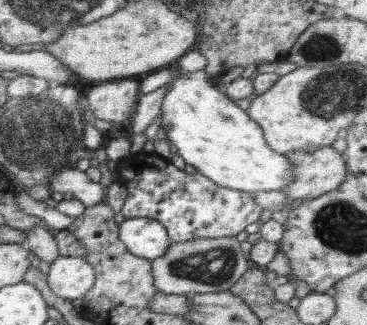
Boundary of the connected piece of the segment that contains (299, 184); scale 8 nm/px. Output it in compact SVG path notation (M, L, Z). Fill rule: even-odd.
M331 146L315 152L297 150L287 158L294 165L296 180L285 190L294 201L315 199L341 187L350 172L345 156Z

